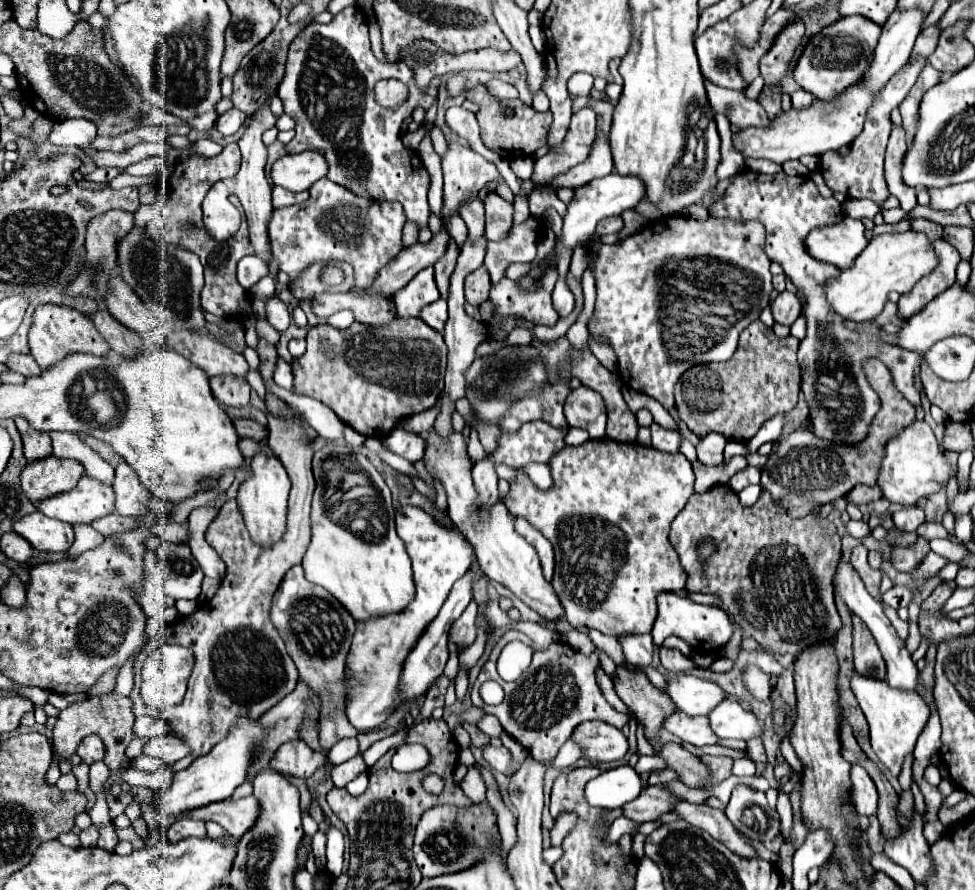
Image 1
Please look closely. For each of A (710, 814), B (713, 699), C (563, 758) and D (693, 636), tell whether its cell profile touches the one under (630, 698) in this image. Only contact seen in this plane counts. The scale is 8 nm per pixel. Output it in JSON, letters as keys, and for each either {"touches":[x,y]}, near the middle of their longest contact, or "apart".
{"A":"apart","B":{"touches":[670,699]},"C":"apart","D":"apart"}

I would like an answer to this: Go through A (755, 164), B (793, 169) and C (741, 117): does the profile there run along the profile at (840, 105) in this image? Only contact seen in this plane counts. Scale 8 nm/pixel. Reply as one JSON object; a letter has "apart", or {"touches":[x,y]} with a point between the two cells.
{"A":{"touches":[764,158]},"B":{"touches":[789,160]},"C":{"touches":[756,126]}}

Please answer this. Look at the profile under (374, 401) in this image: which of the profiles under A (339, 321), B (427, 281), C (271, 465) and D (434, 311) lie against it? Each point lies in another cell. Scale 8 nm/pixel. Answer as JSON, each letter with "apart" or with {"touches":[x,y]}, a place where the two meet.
{"A":{"touches":[339,327]},"B":{"touches":[406,317]},"C":"apart","D":{"touches":[429,325]}}

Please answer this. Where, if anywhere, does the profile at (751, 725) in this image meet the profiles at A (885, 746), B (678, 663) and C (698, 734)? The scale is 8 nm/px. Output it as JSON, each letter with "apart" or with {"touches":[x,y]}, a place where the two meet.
{"A":"apart","B":"apart","C":{"touches":[710,727]}}

